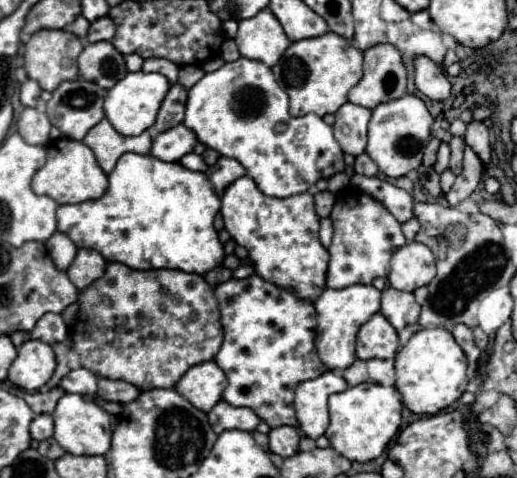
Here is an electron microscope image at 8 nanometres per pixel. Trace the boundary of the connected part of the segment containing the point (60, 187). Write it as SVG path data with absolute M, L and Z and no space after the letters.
M61 138L47 144L47 162L33 176L31 188L35 194L51 196L57 204L77 204L101 198L107 190L107 174L97 166L93 152L83 142Z

